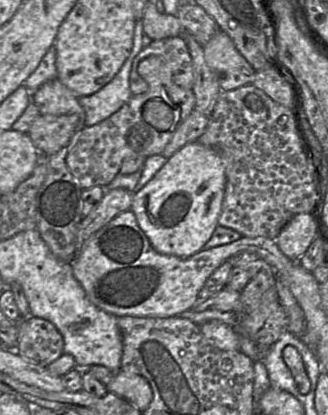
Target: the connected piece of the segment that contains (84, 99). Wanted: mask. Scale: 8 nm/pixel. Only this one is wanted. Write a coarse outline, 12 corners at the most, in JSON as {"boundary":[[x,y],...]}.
{"boundary":[[137,20],[133,46],[111,82],[80,96],[85,126],[117,112],[133,95],[130,73],[142,50],[143,22]]}

